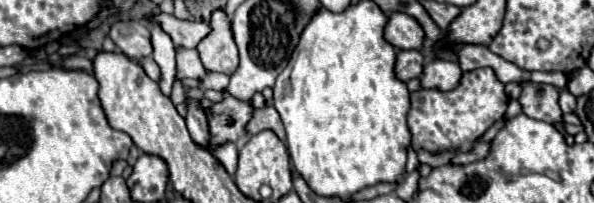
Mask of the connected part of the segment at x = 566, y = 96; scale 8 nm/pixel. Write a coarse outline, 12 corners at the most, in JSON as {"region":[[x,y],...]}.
{"region":[[567,88],[559,90],[563,112],[575,110],[575,96]]}

